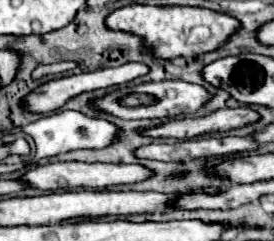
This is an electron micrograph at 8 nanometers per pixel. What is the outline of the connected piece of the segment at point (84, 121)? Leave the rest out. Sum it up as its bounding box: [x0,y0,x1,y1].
[21,111,117,161]

